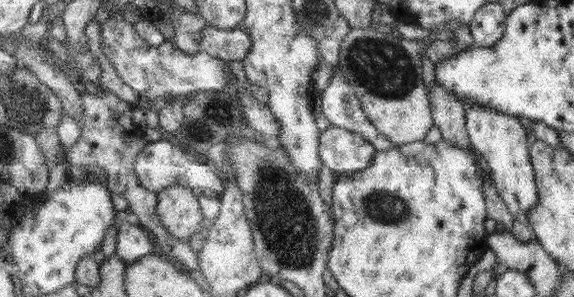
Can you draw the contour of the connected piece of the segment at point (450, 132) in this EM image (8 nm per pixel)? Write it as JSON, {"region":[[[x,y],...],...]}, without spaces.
{"region":[[[436,80],[429,91],[429,96],[433,109],[433,121],[443,134],[443,140],[467,149],[475,156],[478,151],[473,147],[467,130],[467,106]]]}

